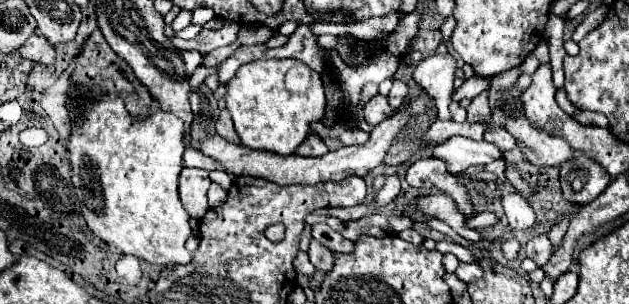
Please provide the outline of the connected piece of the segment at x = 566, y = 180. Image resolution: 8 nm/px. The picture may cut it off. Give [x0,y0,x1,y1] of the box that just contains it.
[560,153,610,205]

